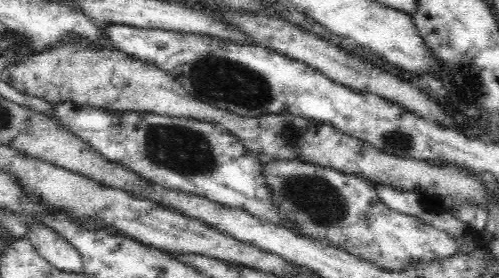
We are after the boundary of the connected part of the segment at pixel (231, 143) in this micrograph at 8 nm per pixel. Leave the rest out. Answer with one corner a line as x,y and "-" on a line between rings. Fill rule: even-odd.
73,102
55,104
51,120
59,120
67,132
89,144
105,160
125,166
151,184
205,196
207,200
225,204
227,208
245,210
263,222
273,222
299,234
297,228
283,220
277,214
277,208
269,202
269,186
265,184
265,176
261,176
263,162
247,152
239,138
221,132
215,124
141,112
103,112

